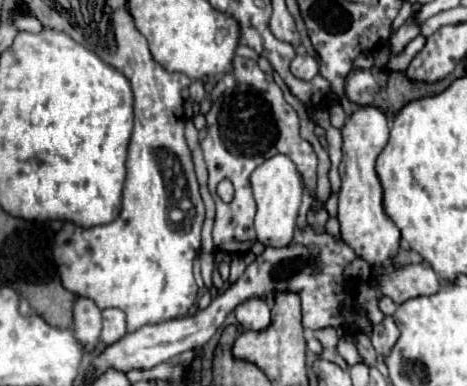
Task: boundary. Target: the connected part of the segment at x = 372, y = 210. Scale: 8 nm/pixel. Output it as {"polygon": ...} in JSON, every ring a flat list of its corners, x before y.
{"polygon":[[359,108,343,126,343,160,339,164,341,190,339,212,343,242,353,248,357,258,371,264,373,272,383,268,385,260,391,260,399,252,399,228,383,212,383,188,375,172,375,160,389,140,389,118,379,108]]}

